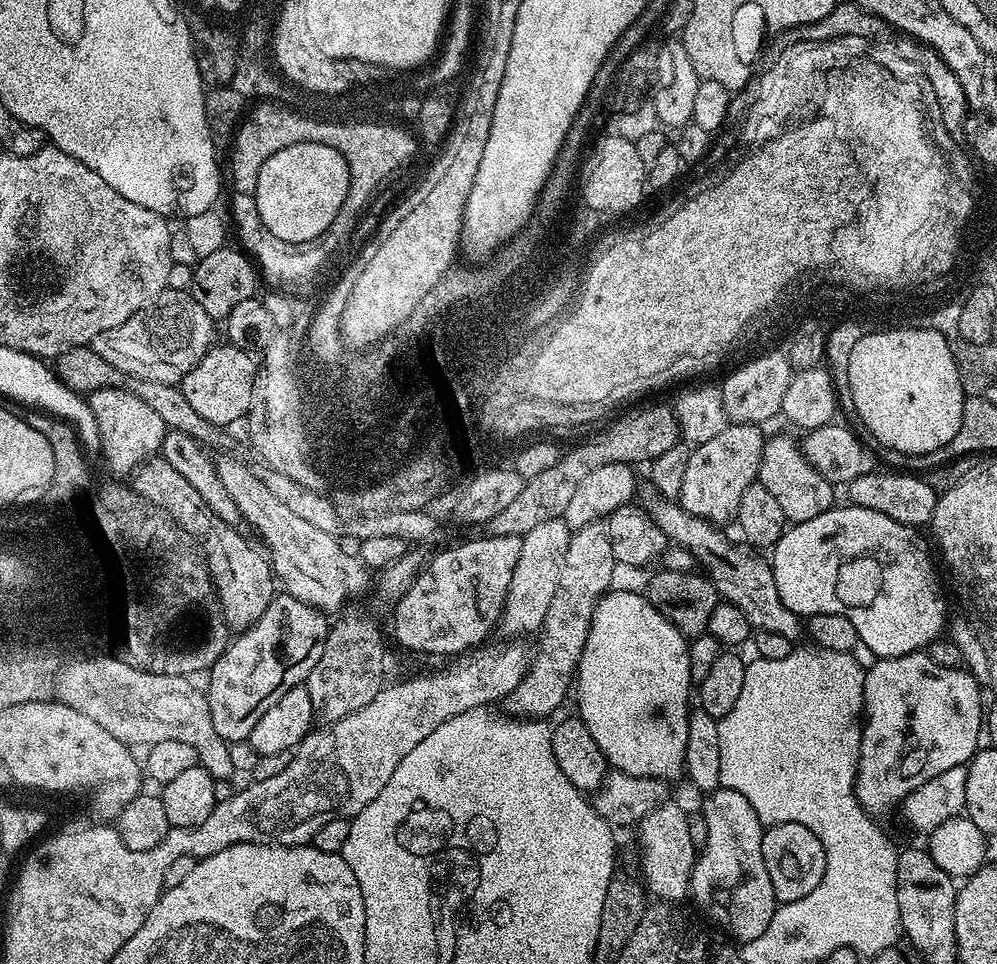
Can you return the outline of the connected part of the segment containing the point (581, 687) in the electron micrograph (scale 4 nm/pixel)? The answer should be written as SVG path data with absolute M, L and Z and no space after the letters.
M609 590L601 596L596 604L596 612L592 616L592 625L586 638L586 646L580 655L580 663L574 677L574 696L580 699L578 715L584 721L586 730L594 734L594 742L602 750L609 765L617 772L625 772L631 776L652 776L656 780L672 782L676 775L684 772L684 751L686 750L686 734L688 733L688 691L693 691L694 681L690 674L690 658L688 657L689 641L675 628L671 620L664 615L661 609L657 608L647 595L636 592L616 592Z

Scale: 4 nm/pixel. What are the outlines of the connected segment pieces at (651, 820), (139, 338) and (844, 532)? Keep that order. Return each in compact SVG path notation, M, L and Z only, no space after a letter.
M673 802L660 804L643 817L638 825L640 831L640 848L642 850L642 882L649 895L654 894L655 899L667 903L679 903L683 896L689 895L688 883L692 877L692 867L696 865L698 844L692 841L692 828L688 825L688 816Z
M169 288L149 308L126 318L122 326L103 332L95 341L94 351L125 375L154 383L179 385L184 375L213 347L212 328L214 322L210 314L198 306L191 291Z
M833 506L825 510L824 513L819 513L816 517L810 518L809 521L804 521L801 524L793 523L791 528L775 541L775 544L777 544L776 549L772 552L770 567L772 569L772 577L774 578L774 586L778 592L778 598L782 600L782 606L786 606L786 610L790 610L801 618L809 618L822 614L845 615L854 624L858 640L860 642L867 642L870 650L874 650L877 658L905 656L907 652L918 652L927 649L929 647L927 644L939 632L940 634L943 633L946 628L946 616L940 613L944 608L944 600L940 597L940 584L936 581L936 568L932 565L932 556L928 553L927 542L916 533L919 531L913 530L909 525L902 522L894 522L894 518L886 518L886 514L882 514L878 510L855 506L843 507Z

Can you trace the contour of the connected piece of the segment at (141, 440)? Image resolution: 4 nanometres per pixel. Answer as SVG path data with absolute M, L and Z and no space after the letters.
M100 388L87 397L86 403L88 408L93 411L94 418L97 419L99 451L104 451L104 460L110 467L135 469L147 458L157 455L161 451L166 425L154 407L142 402L141 398L127 393L124 388Z

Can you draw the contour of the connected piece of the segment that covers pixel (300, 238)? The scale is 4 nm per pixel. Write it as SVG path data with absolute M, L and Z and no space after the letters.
M306 142L288 146L267 158L258 174L255 197L266 229L293 246L308 246L325 235L341 197L346 197L350 177L348 163L339 148Z

